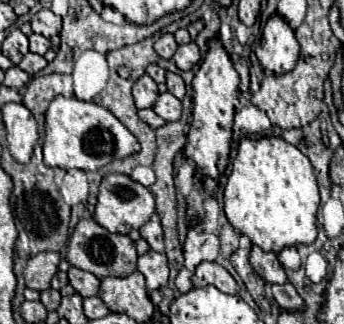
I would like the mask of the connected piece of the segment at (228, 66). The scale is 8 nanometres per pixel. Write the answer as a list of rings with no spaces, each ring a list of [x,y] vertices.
[[[216,37],[208,45],[208,55],[202,61],[198,73],[194,75],[194,113],[190,121],[190,133],[186,141],[186,153],[196,161],[196,169],[204,179],[220,177],[228,165],[228,153],[232,143],[232,121],[234,121],[234,105],[238,101],[238,83],[240,77],[222,47],[222,41]]]

